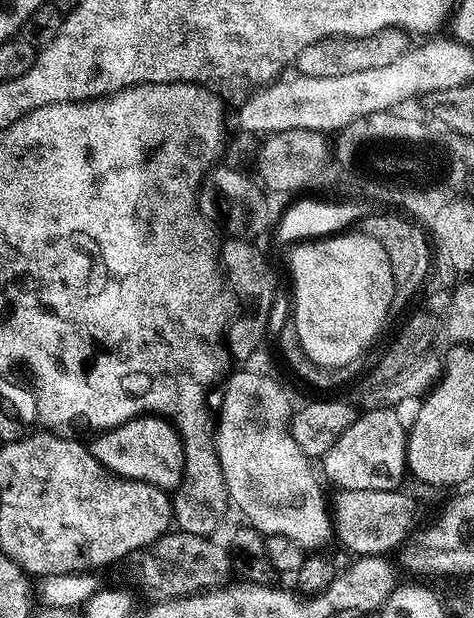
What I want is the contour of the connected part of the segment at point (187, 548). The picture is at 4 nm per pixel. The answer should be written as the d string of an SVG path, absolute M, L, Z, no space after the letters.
M176 528L154 540L148 546L129 554L122 569L132 586L137 586L146 597L156 602L168 598L182 598L205 590L223 586L230 578L230 554L211 537L202 534L187 534Z

